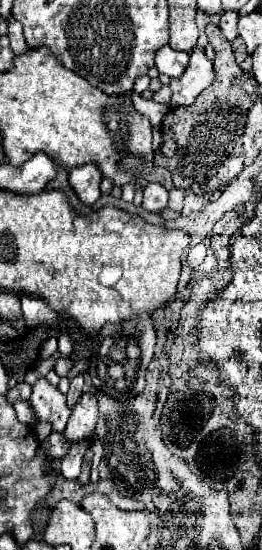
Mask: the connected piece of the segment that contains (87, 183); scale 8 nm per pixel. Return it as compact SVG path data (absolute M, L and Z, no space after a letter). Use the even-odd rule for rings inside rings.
M93 165L91 167L75 167L73 171L69 171L69 185L77 193L79 201L87 207L91 207L101 197L101 191L99 191L101 173L97 173L97 169Z

